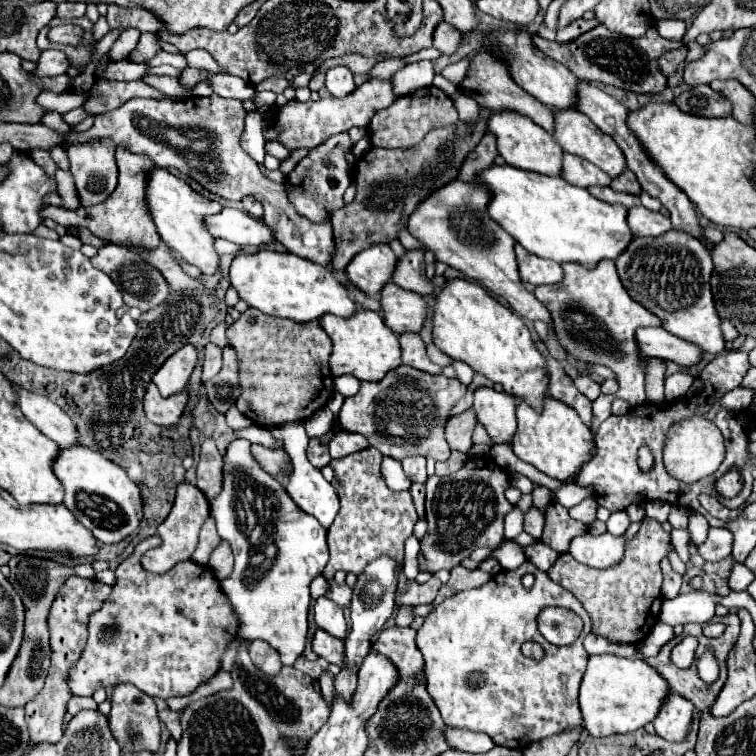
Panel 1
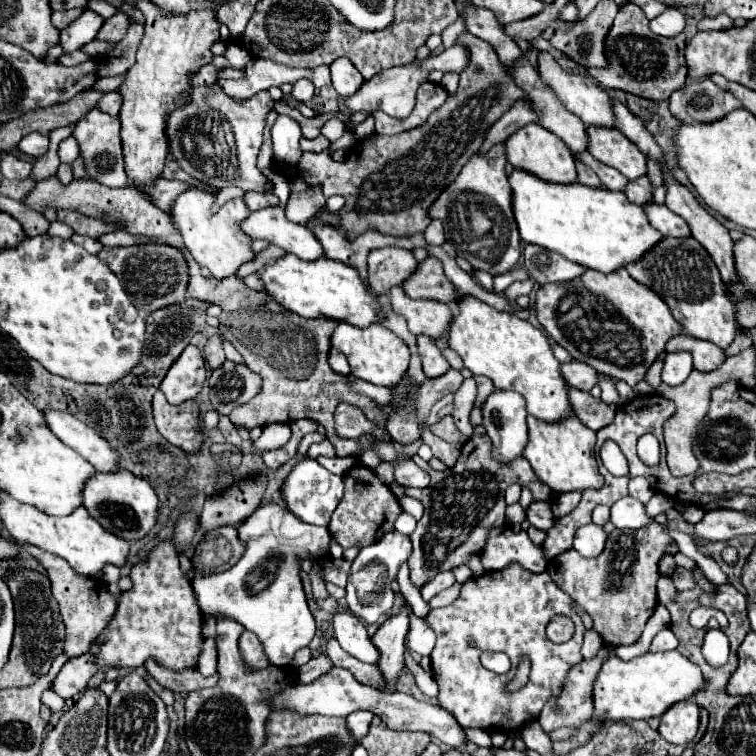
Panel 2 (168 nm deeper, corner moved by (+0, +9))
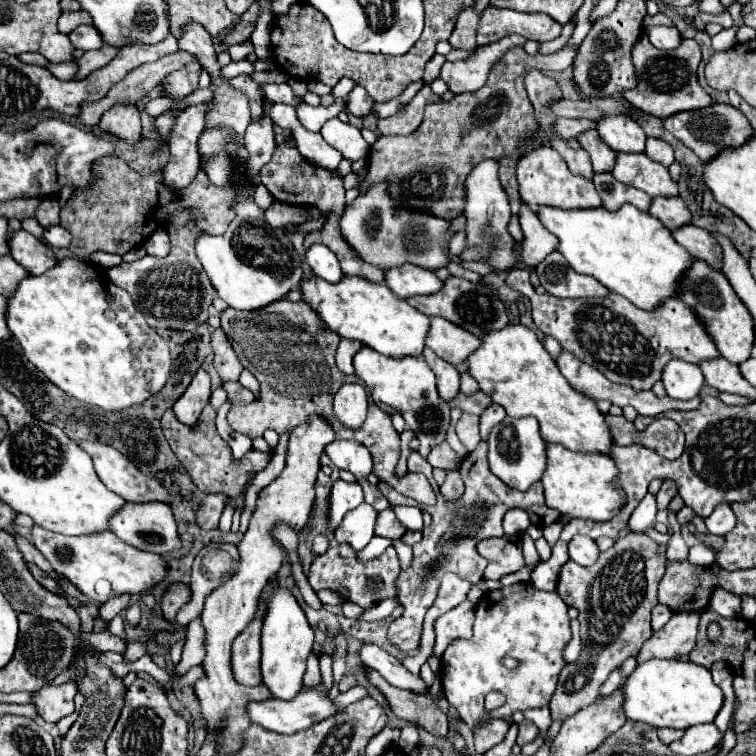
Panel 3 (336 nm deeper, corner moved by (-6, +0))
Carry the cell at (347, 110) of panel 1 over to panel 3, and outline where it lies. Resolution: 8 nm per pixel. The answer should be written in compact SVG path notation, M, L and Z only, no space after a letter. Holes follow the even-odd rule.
M512 34L498 42L478 46L466 60L444 62L438 78L444 80L454 94L474 92L486 84L486 78L488 78L494 62L502 60L502 54L506 54L506 50L510 50L514 46L524 46L524 42L526 42L526 38Z

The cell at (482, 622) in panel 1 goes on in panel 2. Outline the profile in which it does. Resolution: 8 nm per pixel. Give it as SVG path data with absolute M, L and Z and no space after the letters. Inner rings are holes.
M512 565L504 571L484 573L482 577L472 577L470 581L466 581L460 597L452 605L442 607L442 609L432 609L430 615L426 617L426 623L434 629L434 633L438 637L430 659L432 659L432 677L436 679L438 687L440 687L440 695L438 695L440 707L446 707L456 717L456 721L460 721L462 727L480 727L480 729L496 729L496 731L514 733L518 727L524 727L530 721L534 721L538 717L540 709L544 707L544 703L550 697L554 697L556 693L560 693L560 685L564 683L568 669L572 669L572 665L582 661L580 647L582 647L584 625L582 625L580 617L572 611L570 603L572 603L572 599L550 579L550 575L546 571L544 573L528 573L526 569L520 569L518 565ZM556 615L570 617L576 625L572 639L566 643L554 643L546 637L546 625ZM468 639L476 641L476 647L470 647ZM484 651L506 653L510 657L512 669L506 675L498 675L498 673L484 669L480 663L480 655ZM522 655L528 655L532 661L530 679L520 691L508 693L508 691L504 691L504 685L510 679L514 679Z

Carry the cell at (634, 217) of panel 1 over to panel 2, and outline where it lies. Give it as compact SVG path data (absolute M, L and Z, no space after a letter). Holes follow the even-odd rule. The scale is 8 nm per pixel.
M652 203L652 205L644 207L644 209L646 209L646 213L648 213L650 223L652 223L664 237L690 237L690 227L688 227L688 223L686 223L680 215L672 213L666 205L656 205L656 203Z

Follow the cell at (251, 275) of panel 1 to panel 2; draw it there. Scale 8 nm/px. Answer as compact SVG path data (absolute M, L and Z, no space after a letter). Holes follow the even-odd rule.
M290 253L270 265L260 273L266 291L276 297L286 309L298 313L300 317L324 317L354 327L366 329L372 323L380 321L380 303L378 295L370 291L354 267L322 257L320 261L300 261Z

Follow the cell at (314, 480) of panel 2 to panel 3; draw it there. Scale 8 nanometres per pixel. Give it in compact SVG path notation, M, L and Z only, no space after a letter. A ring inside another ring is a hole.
M336 480L330 488L330 498L328 498L328 518L326 524L330 530L336 530L342 522L342 518L358 508L364 502L364 492L360 482L344 482Z

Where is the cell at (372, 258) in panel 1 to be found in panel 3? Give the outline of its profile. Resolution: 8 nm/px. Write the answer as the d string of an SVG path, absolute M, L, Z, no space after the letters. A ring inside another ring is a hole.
M408 262L384 270L384 282L398 298L410 298L416 294L434 294L442 288L442 280L432 270L422 270L420 266Z

